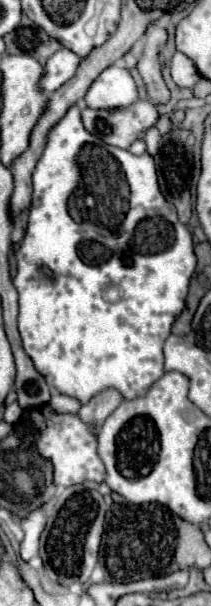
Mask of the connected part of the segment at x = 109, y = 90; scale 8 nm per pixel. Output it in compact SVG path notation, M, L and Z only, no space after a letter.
M109 66L103 70L85 96L85 104L95 110L129 108L135 100L139 100L135 80L123 66Z

